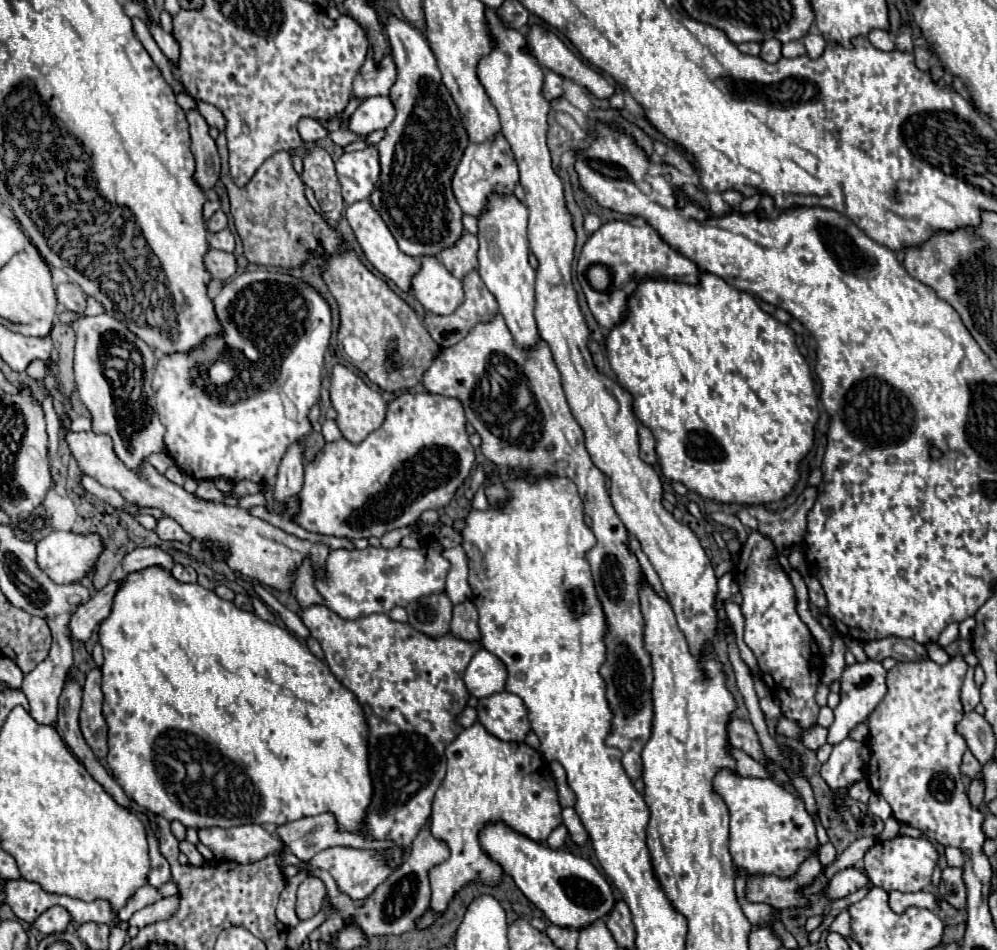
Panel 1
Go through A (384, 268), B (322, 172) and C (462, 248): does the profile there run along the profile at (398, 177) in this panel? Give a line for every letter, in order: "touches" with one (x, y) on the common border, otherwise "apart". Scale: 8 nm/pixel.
A: touches (391, 232)
B: apart
C: touches (453, 244)

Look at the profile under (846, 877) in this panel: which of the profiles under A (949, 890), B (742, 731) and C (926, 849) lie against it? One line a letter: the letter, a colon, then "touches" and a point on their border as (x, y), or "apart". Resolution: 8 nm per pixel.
A: apart
B: apart
C: touches (867, 875)

